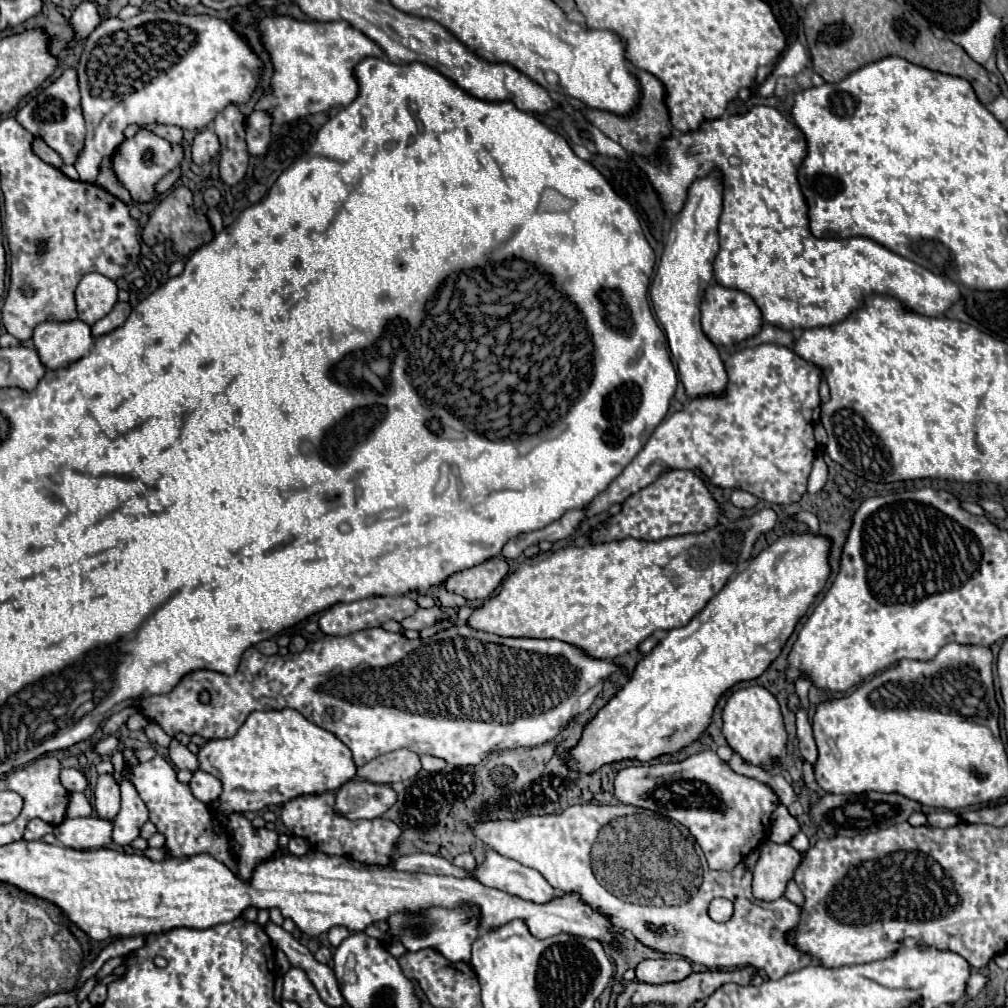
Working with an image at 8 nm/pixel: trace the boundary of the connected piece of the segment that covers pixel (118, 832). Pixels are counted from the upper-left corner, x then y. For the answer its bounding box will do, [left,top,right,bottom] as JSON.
[113,778,149,846]

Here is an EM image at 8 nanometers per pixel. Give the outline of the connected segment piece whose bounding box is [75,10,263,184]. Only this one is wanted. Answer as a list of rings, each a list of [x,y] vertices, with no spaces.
[[[139,12],[129,20],[107,18],[93,30],[79,58],[81,108],[87,124],[85,150],[75,168],[79,180],[95,182],[103,156],[111,156],[123,142],[123,130],[129,124],[173,124],[185,130],[201,130],[229,104],[241,106],[251,100],[261,80],[263,62],[251,50],[249,42],[235,30],[233,20],[191,14],[191,12]]]

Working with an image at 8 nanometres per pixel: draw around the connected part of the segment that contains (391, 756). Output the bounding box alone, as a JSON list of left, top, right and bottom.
[357,750,421,784]

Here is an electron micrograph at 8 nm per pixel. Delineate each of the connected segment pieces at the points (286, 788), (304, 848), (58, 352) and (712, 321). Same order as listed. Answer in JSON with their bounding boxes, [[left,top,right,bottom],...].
[[197,708,355,818],[289,836,311,856],[33,322,93,370],[701,284,763,346]]

